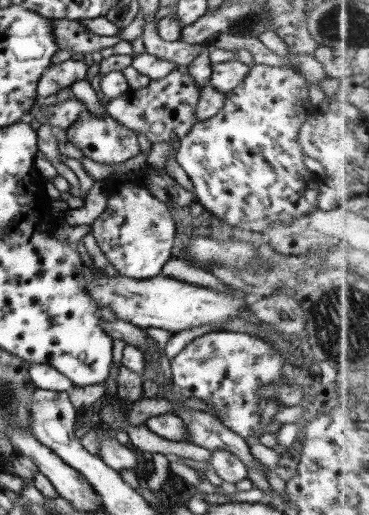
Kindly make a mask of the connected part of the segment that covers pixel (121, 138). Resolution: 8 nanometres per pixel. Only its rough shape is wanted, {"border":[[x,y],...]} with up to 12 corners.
{"border":[[83,110],[66,140],[100,164],[140,154],[138,134]]}

